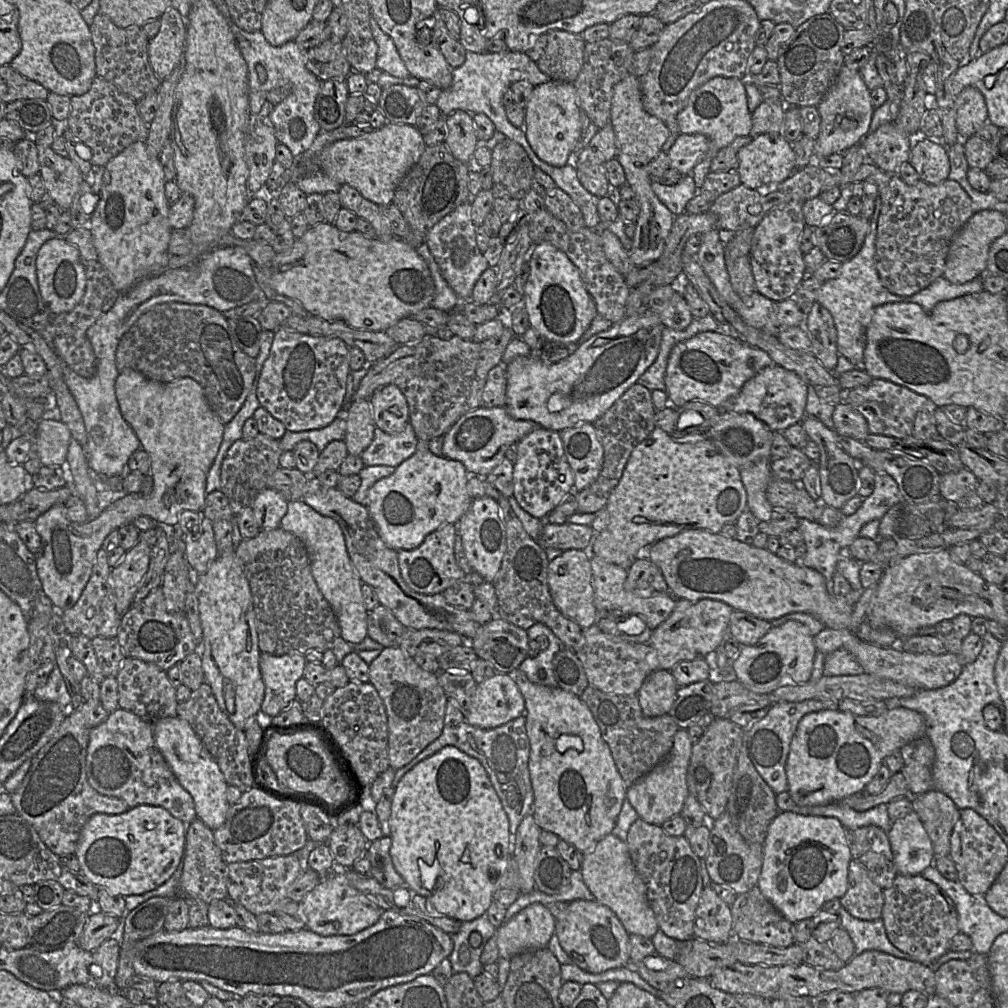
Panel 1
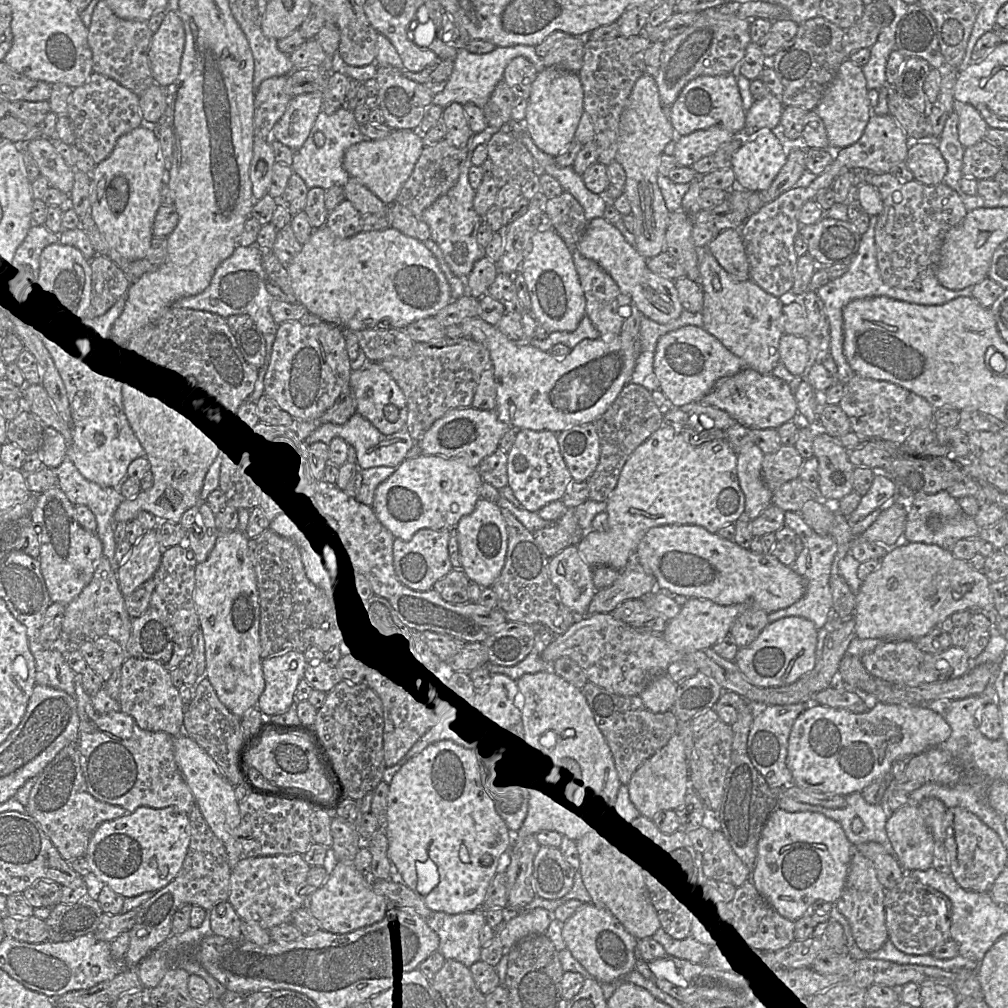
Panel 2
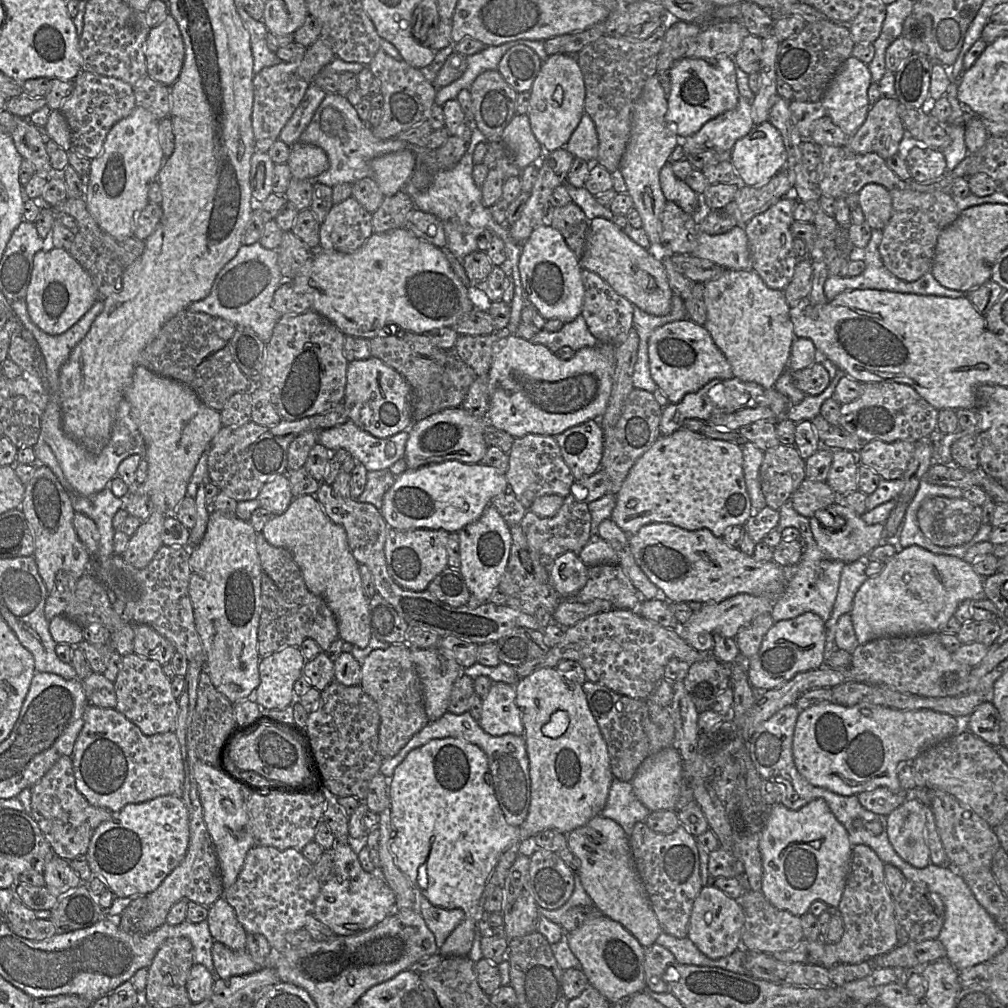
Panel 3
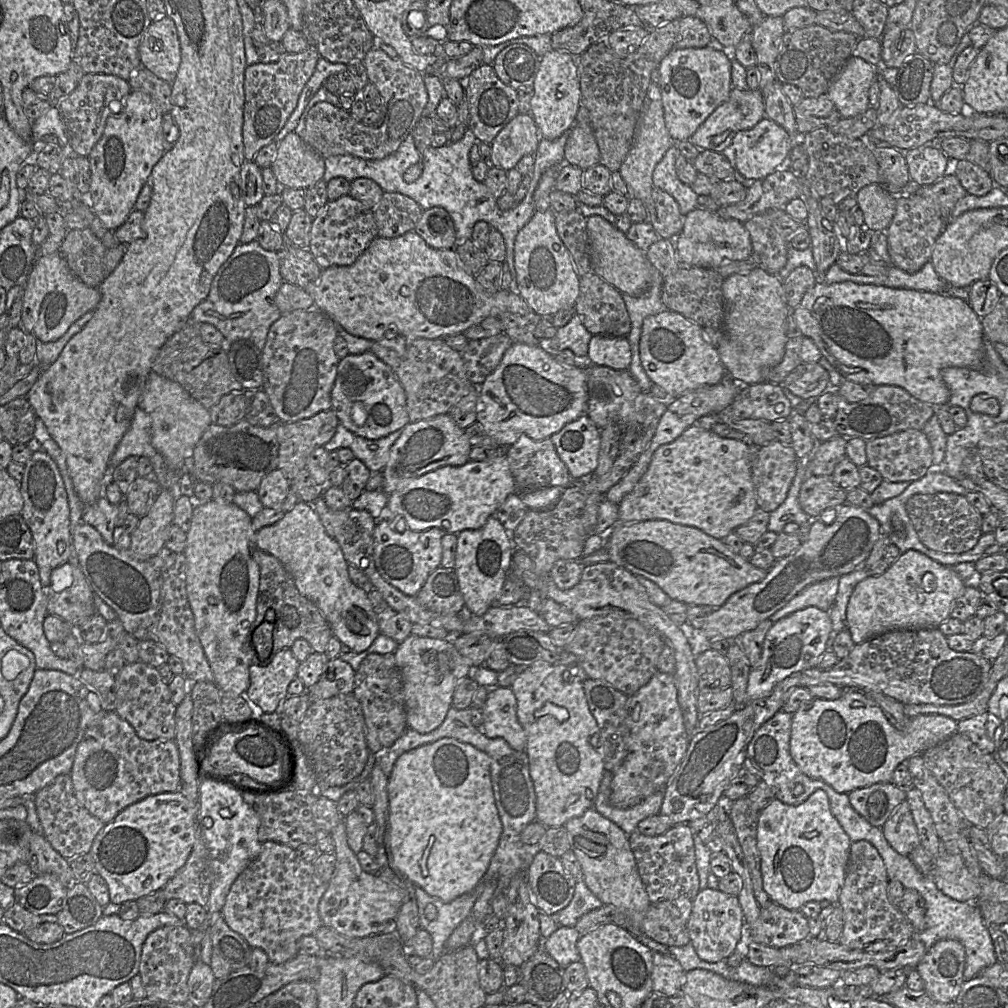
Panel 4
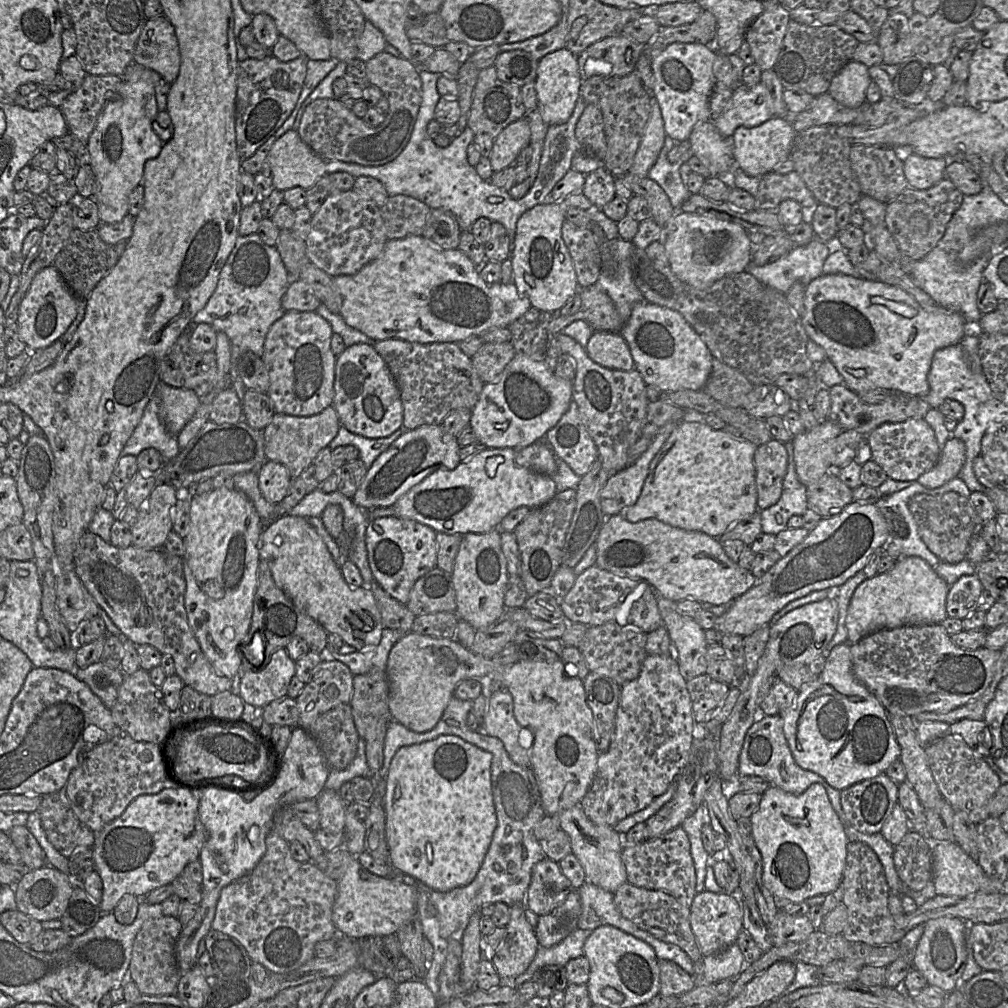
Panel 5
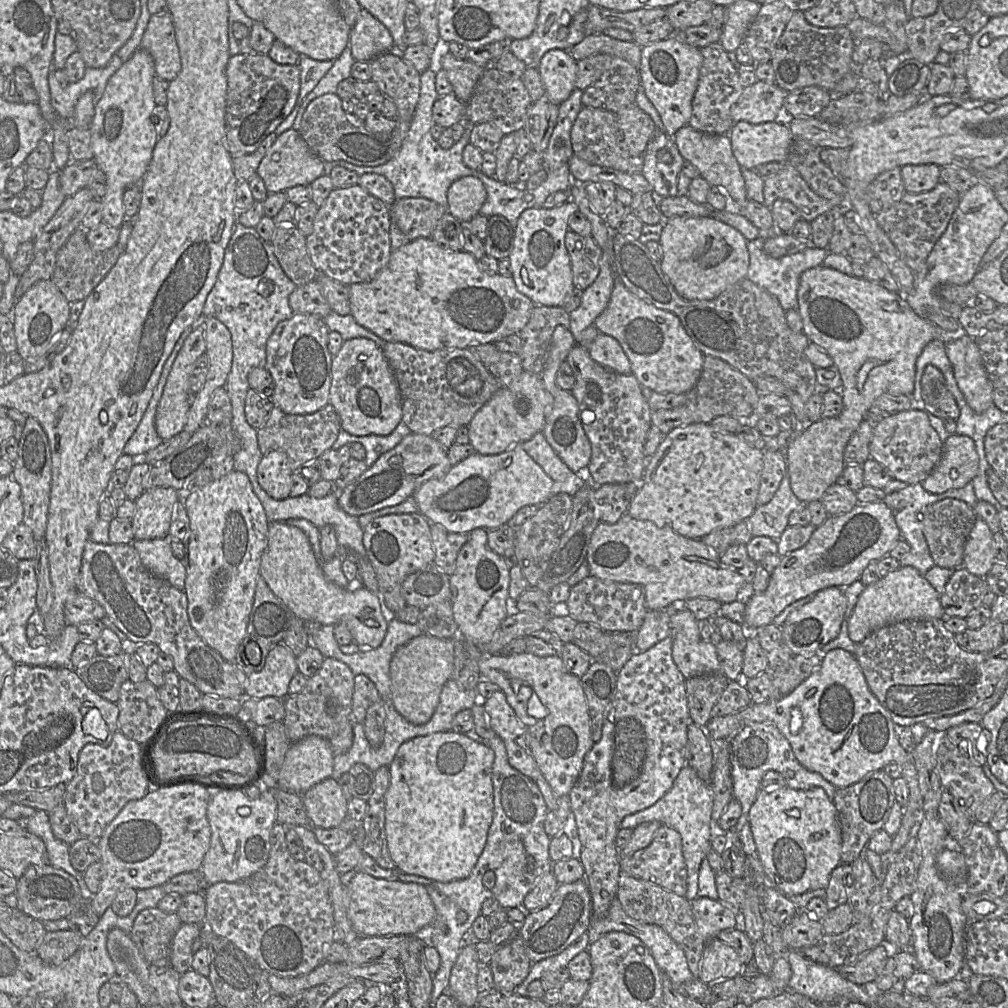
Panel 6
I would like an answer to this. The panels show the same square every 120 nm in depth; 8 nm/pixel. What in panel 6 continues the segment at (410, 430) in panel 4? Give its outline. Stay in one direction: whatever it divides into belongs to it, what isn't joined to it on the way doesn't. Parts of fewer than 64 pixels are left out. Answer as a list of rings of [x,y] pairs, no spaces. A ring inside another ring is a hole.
[[[411,433],[395,448],[382,454],[361,476],[344,488],[339,493],[338,504],[347,514],[359,518],[402,503],[413,496],[424,482],[444,477],[451,468],[448,449],[430,435]]]

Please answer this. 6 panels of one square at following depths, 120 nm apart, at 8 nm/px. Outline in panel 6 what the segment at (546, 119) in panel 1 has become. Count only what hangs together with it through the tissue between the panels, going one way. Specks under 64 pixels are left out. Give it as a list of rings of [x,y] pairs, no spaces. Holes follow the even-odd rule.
[[[551,49],[541,58],[538,65],[545,94],[550,101],[560,105],[575,89],[577,61],[569,51]]]

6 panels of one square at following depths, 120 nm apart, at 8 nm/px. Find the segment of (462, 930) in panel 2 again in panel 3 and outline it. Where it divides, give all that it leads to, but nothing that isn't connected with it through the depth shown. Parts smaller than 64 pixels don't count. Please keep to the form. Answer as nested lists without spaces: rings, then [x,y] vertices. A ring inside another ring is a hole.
[[[415,887],[414,896],[416,909],[434,934],[436,945],[440,948],[451,932],[463,921],[464,911],[460,908],[449,910],[434,906]]]

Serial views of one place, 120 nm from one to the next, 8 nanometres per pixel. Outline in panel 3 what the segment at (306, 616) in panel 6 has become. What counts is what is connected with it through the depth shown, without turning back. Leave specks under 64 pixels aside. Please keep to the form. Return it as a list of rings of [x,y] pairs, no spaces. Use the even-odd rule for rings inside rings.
[[[315,495],[294,498],[284,513],[266,523],[261,533],[269,544],[292,553],[307,589],[321,597],[334,614],[339,638],[360,649],[367,647],[372,637],[369,599],[364,594],[359,564],[349,549],[345,529],[331,521]]]

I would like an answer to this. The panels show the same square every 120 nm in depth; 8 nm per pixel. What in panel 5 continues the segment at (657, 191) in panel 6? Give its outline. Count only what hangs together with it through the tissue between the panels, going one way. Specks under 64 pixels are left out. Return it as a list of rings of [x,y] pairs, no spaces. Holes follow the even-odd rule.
[[[666,135],[659,157],[647,175],[666,192],[676,211],[681,210],[682,204],[692,195],[679,173],[681,165],[687,163],[692,155],[693,152],[688,140],[677,141]],[[676,145],[680,147],[681,157],[677,162],[670,163],[667,154]]]

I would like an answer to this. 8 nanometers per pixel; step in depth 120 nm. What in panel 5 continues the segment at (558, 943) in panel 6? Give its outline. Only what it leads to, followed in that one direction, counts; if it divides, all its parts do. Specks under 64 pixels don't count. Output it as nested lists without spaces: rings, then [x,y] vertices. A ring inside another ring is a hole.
[[[572,889],[565,900],[550,913],[540,915],[535,935],[540,946],[551,947],[578,928],[578,919],[582,906],[577,889]]]

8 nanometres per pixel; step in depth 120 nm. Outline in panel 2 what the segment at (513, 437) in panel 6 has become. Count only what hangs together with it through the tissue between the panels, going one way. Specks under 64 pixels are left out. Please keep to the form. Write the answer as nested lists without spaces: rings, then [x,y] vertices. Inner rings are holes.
[[[479,317],[466,318],[460,325],[464,337],[482,344],[490,353],[494,369],[497,405],[500,421],[519,430],[552,431],[556,434],[577,425],[594,423],[613,404],[622,389],[627,385],[640,353],[640,334],[637,342],[621,341],[616,337],[584,339],[564,358],[556,358],[532,345],[517,345],[496,326]]]

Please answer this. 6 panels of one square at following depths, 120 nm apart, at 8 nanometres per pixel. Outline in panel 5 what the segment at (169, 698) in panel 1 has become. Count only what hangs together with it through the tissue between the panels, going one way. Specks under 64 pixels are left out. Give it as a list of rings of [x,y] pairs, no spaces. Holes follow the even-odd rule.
[[[139,668],[132,675],[125,675],[111,714],[115,725],[126,731],[138,742],[163,743],[171,730],[171,711],[163,702],[160,688],[150,680],[149,671]]]

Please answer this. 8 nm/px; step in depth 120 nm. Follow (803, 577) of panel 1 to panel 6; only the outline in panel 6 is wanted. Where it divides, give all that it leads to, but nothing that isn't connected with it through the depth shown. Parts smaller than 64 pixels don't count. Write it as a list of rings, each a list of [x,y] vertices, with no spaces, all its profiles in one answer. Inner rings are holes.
[[[625,513],[616,523],[599,522],[588,546],[587,563],[590,575],[602,580],[636,583],[643,586],[648,610],[668,609],[696,597],[712,598],[730,603],[750,592],[742,575],[720,561],[720,555],[701,539],[676,533],[670,526],[659,527],[649,520],[638,520]]]

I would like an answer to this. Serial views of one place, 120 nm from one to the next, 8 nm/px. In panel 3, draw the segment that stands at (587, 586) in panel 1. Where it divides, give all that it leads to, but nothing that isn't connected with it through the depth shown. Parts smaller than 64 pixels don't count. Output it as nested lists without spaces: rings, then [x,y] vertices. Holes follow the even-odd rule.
[[[571,551],[557,557],[548,570],[551,584],[562,599],[577,594],[587,582],[588,567]]]

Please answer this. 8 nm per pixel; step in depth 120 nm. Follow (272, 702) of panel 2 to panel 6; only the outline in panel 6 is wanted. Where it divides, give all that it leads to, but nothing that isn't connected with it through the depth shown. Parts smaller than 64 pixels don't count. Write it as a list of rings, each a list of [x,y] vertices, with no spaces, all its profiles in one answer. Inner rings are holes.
[[[277,644],[268,653],[262,670],[248,676],[245,696],[285,699],[289,696],[290,681],[297,672],[296,657],[284,644]]]

